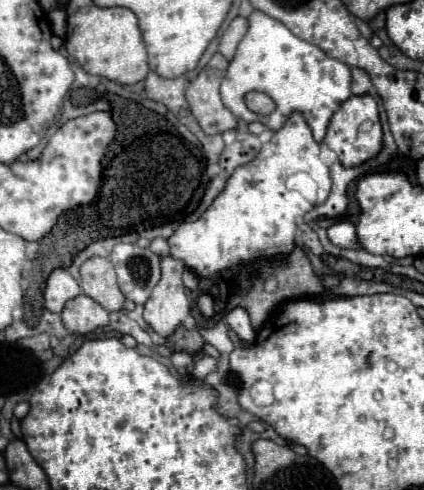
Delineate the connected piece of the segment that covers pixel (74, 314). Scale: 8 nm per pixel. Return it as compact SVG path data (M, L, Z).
M77 295L69 299L69 303L65 303L61 317L63 317L65 329L77 335L91 333L97 327L103 327L109 323L109 313L87 295Z

